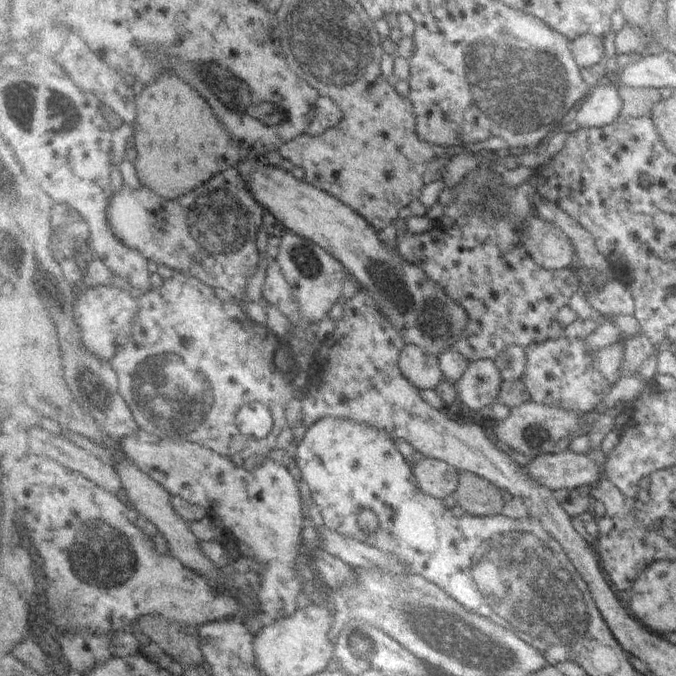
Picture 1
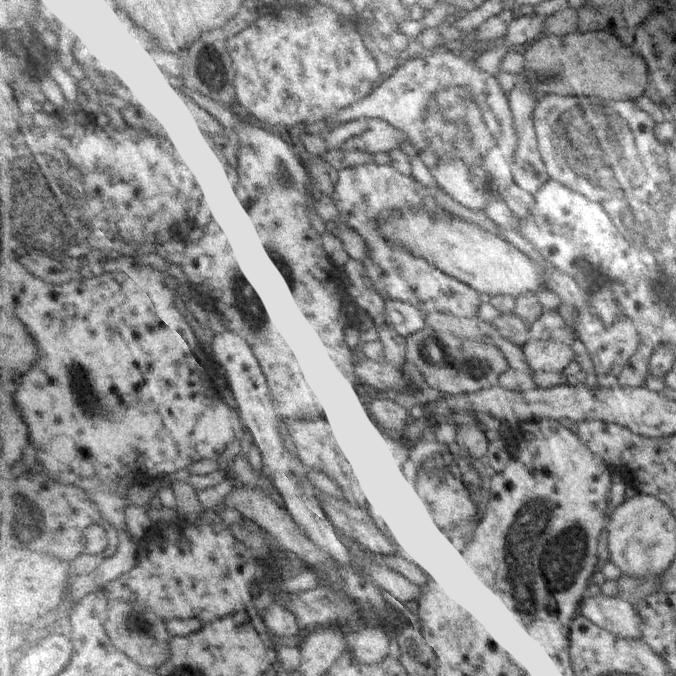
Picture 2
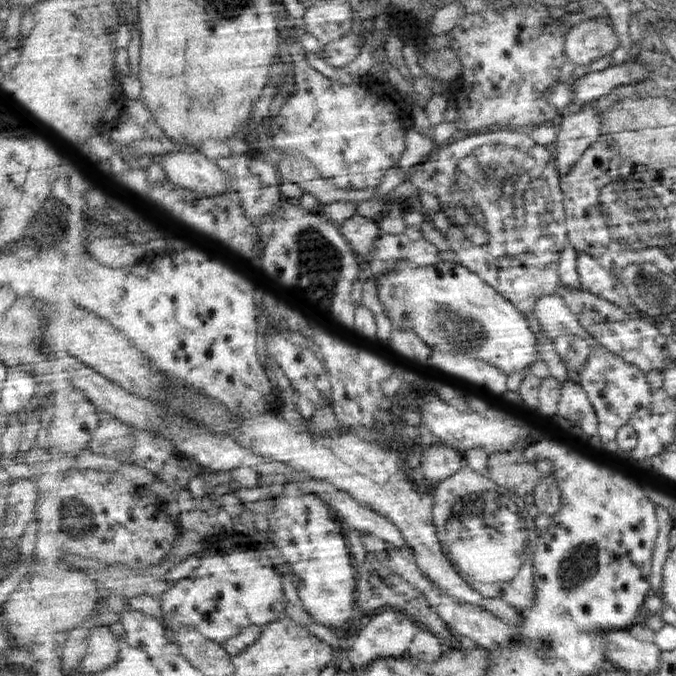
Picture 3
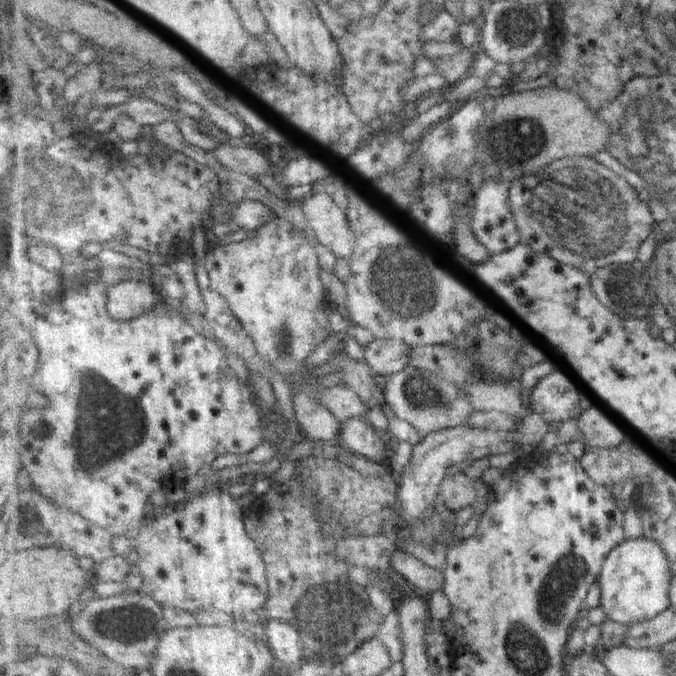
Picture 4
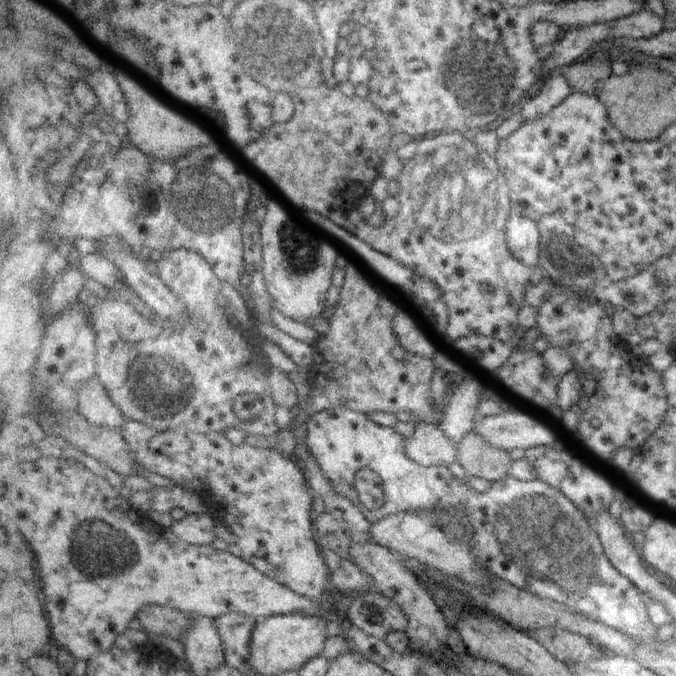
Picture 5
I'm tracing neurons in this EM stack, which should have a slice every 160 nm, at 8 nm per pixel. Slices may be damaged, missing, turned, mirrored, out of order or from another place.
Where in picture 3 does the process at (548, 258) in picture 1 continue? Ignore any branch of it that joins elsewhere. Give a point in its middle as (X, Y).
(595, 279)

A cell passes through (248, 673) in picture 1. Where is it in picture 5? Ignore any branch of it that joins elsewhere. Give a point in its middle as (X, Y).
(237, 630)

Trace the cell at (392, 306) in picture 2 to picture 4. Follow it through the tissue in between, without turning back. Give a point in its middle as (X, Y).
(387, 358)

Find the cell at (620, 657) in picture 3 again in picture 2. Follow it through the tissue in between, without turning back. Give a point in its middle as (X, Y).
(614, 613)

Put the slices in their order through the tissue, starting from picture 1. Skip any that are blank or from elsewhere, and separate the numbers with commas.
1, 5, 3, 2, 4

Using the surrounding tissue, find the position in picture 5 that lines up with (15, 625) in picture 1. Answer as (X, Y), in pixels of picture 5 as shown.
(28, 634)

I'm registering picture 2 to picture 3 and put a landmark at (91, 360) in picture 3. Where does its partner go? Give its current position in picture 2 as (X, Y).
(35, 366)

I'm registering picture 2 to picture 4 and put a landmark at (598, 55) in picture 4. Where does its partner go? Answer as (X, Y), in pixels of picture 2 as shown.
(613, 0)

